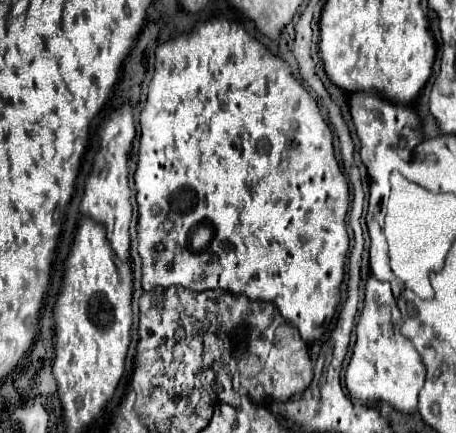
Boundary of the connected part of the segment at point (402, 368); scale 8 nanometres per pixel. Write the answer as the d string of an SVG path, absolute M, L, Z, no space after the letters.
M367 277L363 289L365 301L355 325L355 347L345 369L345 387L351 397L361 401L385 401L399 411L413 413L417 409L417 395L425 383L425 367L411 341L401 333L401 313L395 297L391 295L389 283Z

